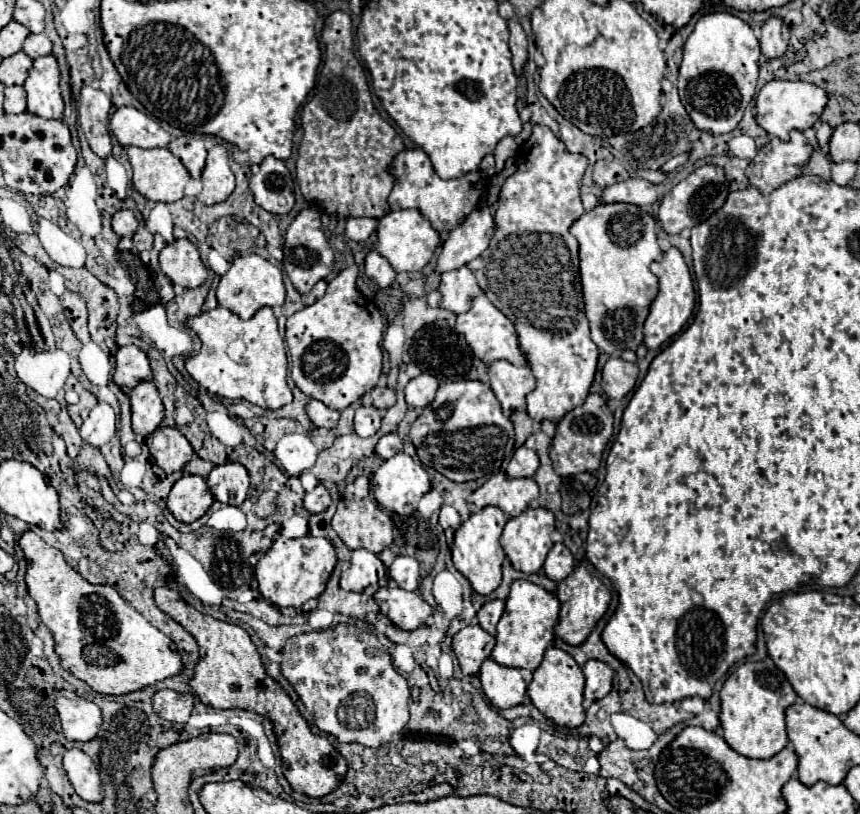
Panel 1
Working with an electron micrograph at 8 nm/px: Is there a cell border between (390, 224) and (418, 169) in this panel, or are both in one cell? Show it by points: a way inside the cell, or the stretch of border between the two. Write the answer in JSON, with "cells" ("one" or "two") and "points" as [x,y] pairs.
{"cells":"two","points":[[392,210],[419,210],[425,217],[427,217],[427,219],[429,219],[431,225],[433,225],[433,227],[438,232],[440,232]]}

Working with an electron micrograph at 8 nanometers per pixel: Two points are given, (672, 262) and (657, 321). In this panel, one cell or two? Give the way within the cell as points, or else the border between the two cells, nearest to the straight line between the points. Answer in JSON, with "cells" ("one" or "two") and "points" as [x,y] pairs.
{"cells":"one","points":[[668,293]]}

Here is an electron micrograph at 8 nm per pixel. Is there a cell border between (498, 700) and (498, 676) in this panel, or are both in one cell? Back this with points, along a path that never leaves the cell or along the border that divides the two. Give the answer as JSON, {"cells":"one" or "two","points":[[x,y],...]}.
{"cells":"one","points":[[500,688]]}

